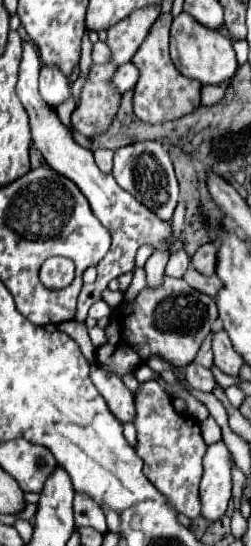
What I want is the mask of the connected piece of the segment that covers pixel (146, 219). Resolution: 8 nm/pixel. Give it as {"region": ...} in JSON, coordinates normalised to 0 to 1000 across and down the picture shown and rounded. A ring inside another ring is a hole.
{"region":[[[96,79],[96,101],[88,101],[88,115],[80,115],[80,141],[72,141],[72,156],[64,156],[64,170],[120,214],[120,229],[127,229],[127,258],[135,266],[167,277],[183,299],[247,317],[255,324],[271,324],[279,332],[295,332],[319,350],[343,357],[375,394],[390,397],[390,405],[438,423],[446,430],[446,452],[422,463],[422,471],[390,482],[390,511],[367,522],[335,522],[327,537],[311,544],[311,573],[303,573],[303,588],[335,588],[351,577],[351,566],[406,544],[406,533],[430,526],[430,518],[446,511],[462,511],[470,504],[494,504],[510,496],[534,493],[534,474],[542,474],[542,460],[566,449],[606,449],[629,460],[677,460],[701,463],[717,456],[741,452],[741,445],[725,438],[693,438],[685,434],[685,416],[677,405],[645,405],[614,386],[598,386],[582,375],[566,375],[558,368],[542,368],[518,353],[502,353],[494,346],[470,342],[470,335],[454,332],[454,324],[438,317],[406,317],[390,310],[390,302],[375,299],[367,277],[319,269],[279,240],[247,229],[247,222],[231,218],[223,203],[199,200],[199,192],[183,192],[183,185],[159,178],[151,167],[151,130],[159,130],[167,115],[159,104],[143,97],[143,90],[120,79]]]}

